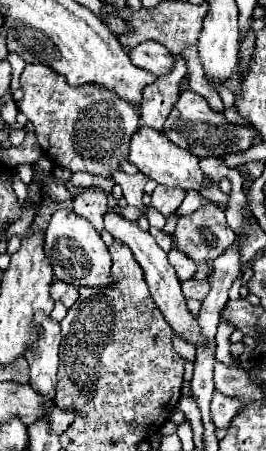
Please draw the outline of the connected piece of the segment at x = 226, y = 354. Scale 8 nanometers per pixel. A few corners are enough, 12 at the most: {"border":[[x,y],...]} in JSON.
{"border":[[220,321],[215,336],[216,360],[237,366],[231,358],[233,325]]}

